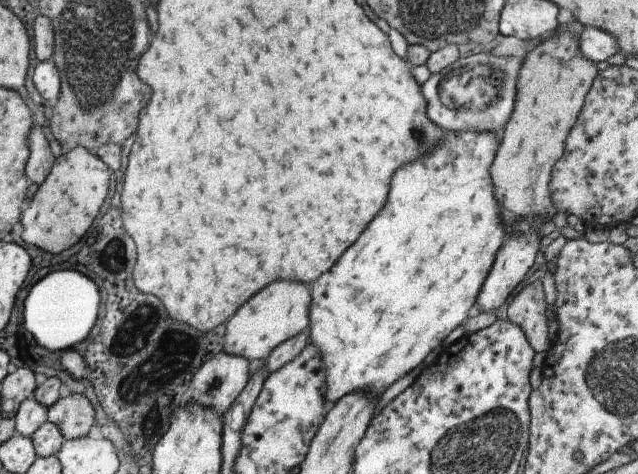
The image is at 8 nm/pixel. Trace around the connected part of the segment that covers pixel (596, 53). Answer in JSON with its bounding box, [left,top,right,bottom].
[578,27,620,64]

